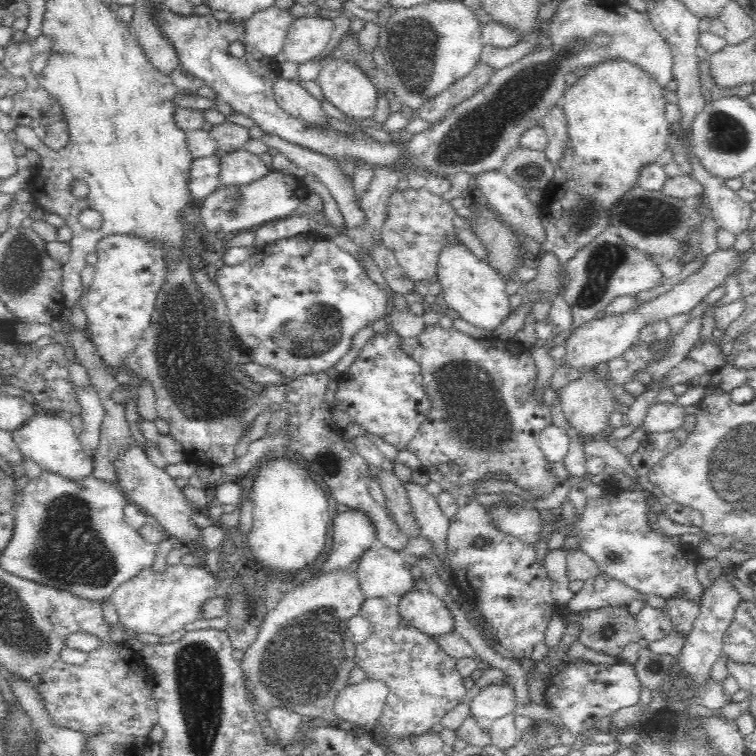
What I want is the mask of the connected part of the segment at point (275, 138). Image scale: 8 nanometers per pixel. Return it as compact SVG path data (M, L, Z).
M264 132L261 139L266 146L278 150L278 154L282 154L286 160L294 162L296 166L304 168L308 174L316 176L316 178L328 188L332 197L334 197L334 200L337 202L339 211L342 213L348 229L365 229L367 227L368 217L366 216L365 210L362 208L362 196L358 196L358 192L356 192L352 176L342 168L342 165L344 164L342 158L330 156L329 154L322 154L317 150L312 150L307 146L302 146L294 142L288 142L287 140L280 138L278 135L268 134L267 132Z

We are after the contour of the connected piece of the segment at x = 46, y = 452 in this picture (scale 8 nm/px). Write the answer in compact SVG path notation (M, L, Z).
M44 414L34 418L24 430L18 430L13 434L13 439L18 444L20 451L27 458L36 463L44 473L54 474L67 481L84 482L94 477L96 462L82 449L78 434L73 427L63 418L57 415Z

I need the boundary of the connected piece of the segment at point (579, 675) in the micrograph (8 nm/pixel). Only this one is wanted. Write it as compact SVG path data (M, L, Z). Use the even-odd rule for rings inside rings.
M619 658L614 664L596 664L582 659L567 660L566 666L558 672L546 691L547 700L556 707L563 718L566 730L572 735L580 735L593 728L593 723L603 717L615 713L624 707L637 705L640 701L642 683L638 677L636 664L626 663Z

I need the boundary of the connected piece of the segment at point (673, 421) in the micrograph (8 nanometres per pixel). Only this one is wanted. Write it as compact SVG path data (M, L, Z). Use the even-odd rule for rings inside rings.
M675 403L651 405L643 424L646 436L650 437L651 434L666 434L666 432L682 430L686 420L683 409Z

